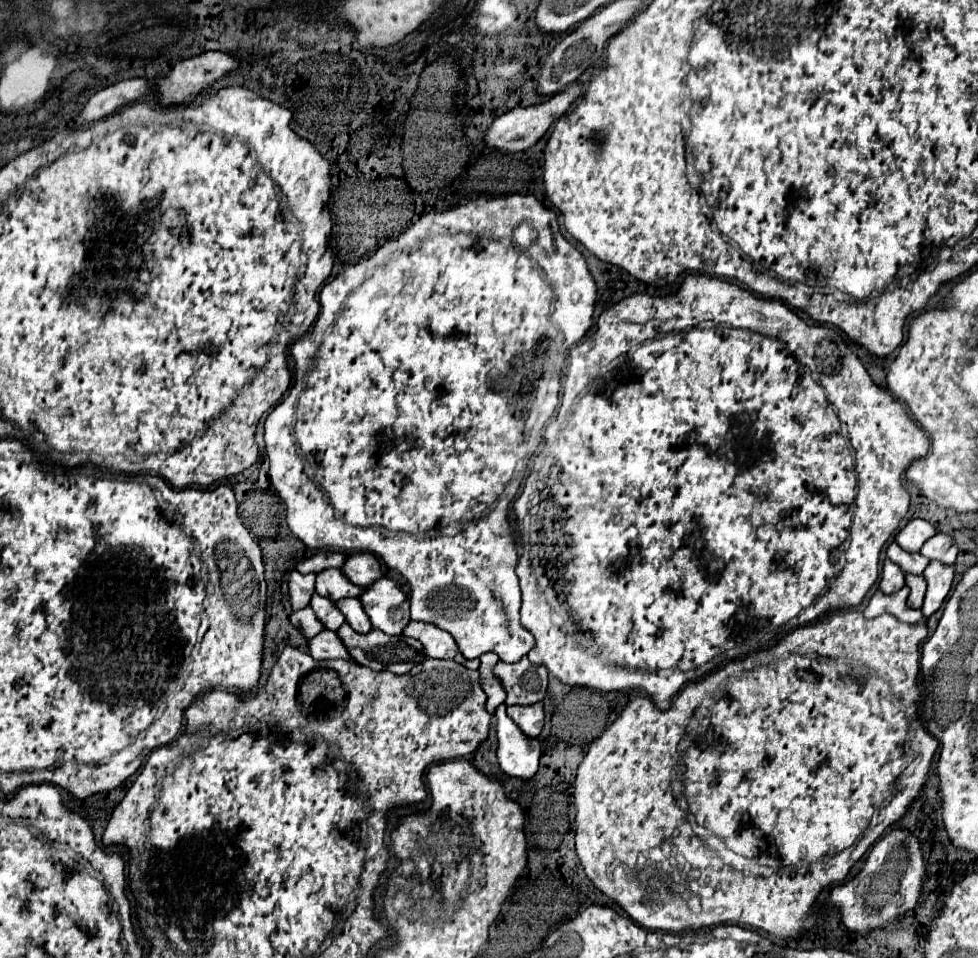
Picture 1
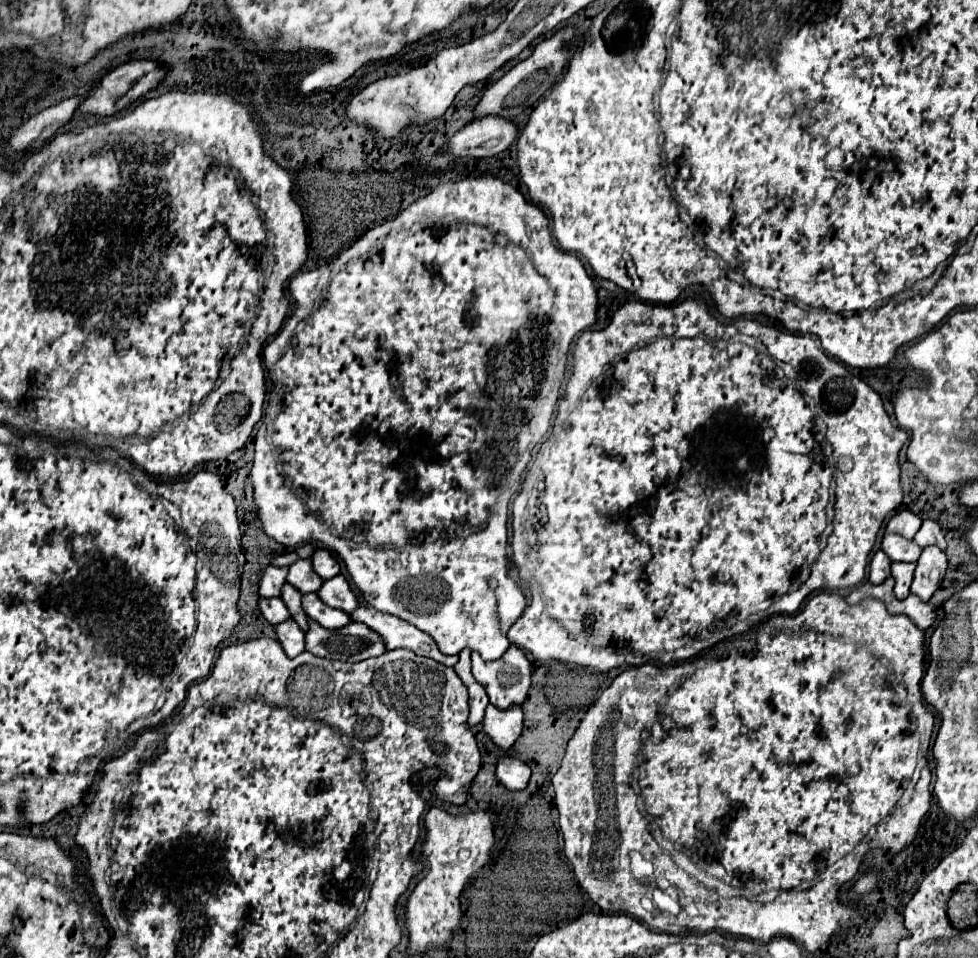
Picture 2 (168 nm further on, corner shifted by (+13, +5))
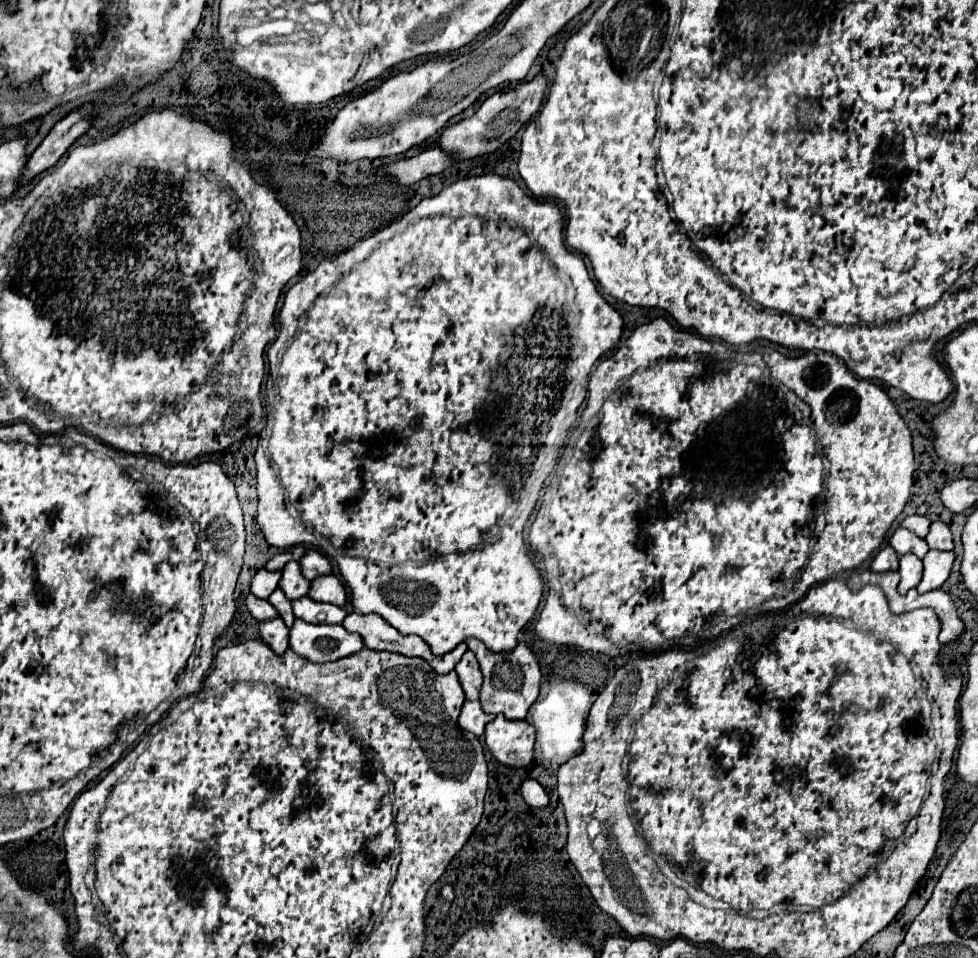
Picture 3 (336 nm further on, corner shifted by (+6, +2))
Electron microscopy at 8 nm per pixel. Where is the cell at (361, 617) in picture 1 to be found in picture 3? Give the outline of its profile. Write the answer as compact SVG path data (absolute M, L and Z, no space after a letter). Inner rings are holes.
M301 597L293 601L293 613L295 617L307 623L343 623L343 619L347 617L345 609L337 605L313 601L311 597Z

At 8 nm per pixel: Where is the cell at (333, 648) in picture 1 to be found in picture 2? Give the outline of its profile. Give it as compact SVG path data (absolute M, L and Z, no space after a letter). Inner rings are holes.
M284 620L276 624L274 632L288 658L294 658L300 652L304 652L304 632L298 626L294 626L294 620Z

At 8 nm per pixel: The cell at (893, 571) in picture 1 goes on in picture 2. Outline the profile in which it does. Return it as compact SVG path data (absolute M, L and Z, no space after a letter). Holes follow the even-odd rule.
M878 550L872 556L870 568L868 568L868 580L878 584L878 582L884 582L888 576L890 576L890 558L884 554L884 550Z

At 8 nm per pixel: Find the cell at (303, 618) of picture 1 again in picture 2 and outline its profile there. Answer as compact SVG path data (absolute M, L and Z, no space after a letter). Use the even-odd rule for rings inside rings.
M258 598L258 610L270 624L278 624L290 620L290 614L280 598Z

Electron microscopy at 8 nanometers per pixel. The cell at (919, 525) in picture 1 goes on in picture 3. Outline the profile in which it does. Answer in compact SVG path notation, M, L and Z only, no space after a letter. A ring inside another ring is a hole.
M921 515L905 517L905 519L903 519L903 523L901 523L901 527L905 527L905 529L913 531L917 537L925 537L925 535L927 535L927 531L929 531L929 525L931 525L931 521L929 521L927 517L921 517Z

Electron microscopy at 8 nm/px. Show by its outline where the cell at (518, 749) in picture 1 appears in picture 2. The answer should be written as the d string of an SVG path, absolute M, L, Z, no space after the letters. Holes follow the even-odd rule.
M502 758L496 764L496 776L508 790L524 790L530 778L530 766L516 758Z

